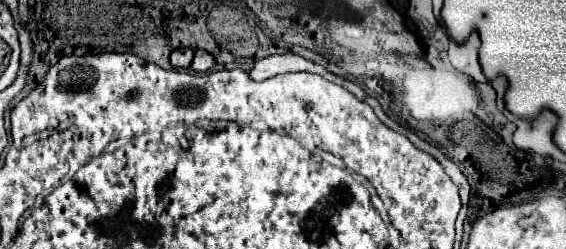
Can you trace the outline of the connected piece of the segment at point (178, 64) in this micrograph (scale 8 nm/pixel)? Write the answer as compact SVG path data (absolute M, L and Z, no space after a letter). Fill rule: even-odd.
M177 48L171 52L171 64L175 68L189 68L193 60L193 50L191 48Z

